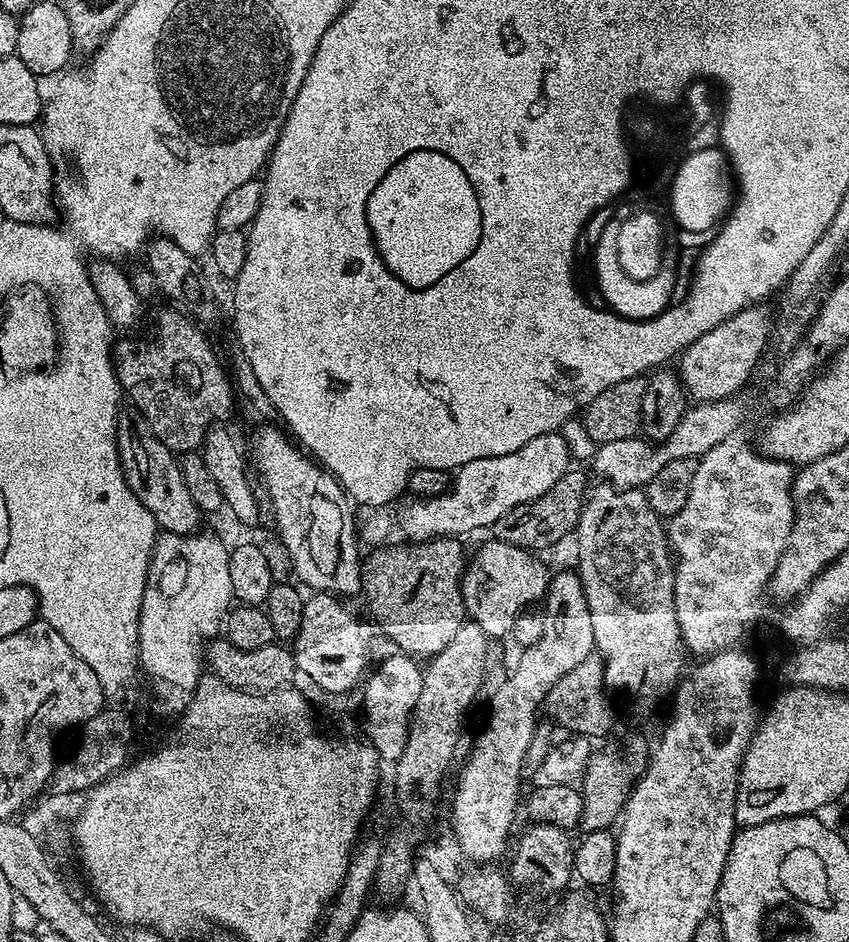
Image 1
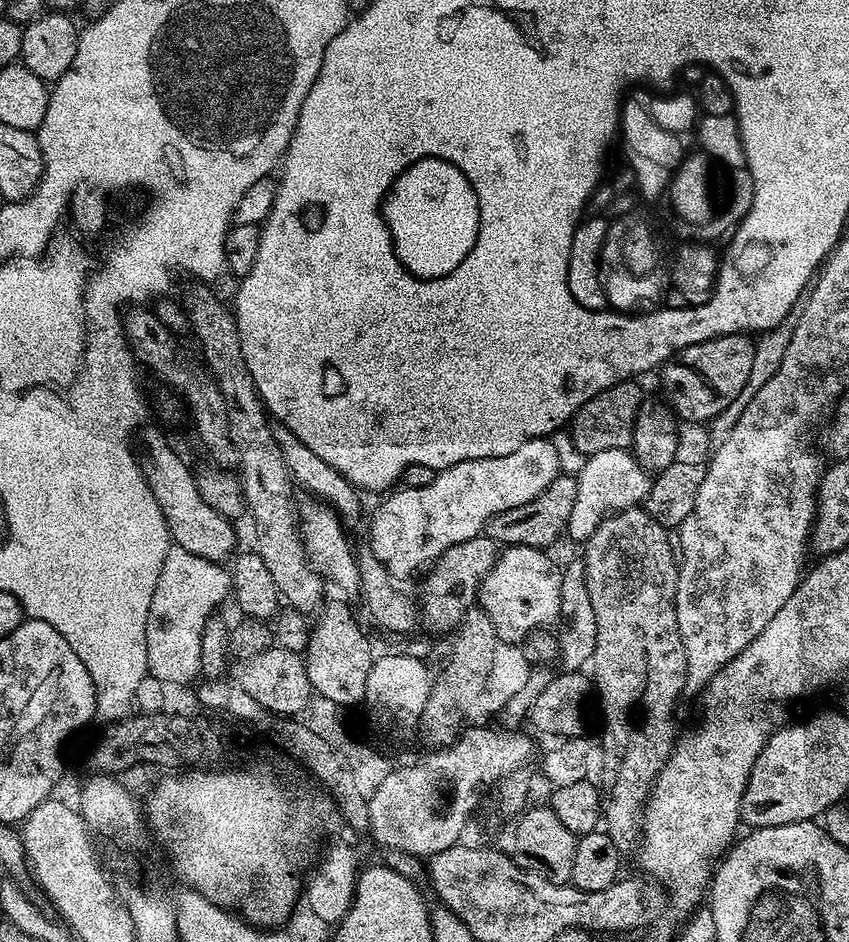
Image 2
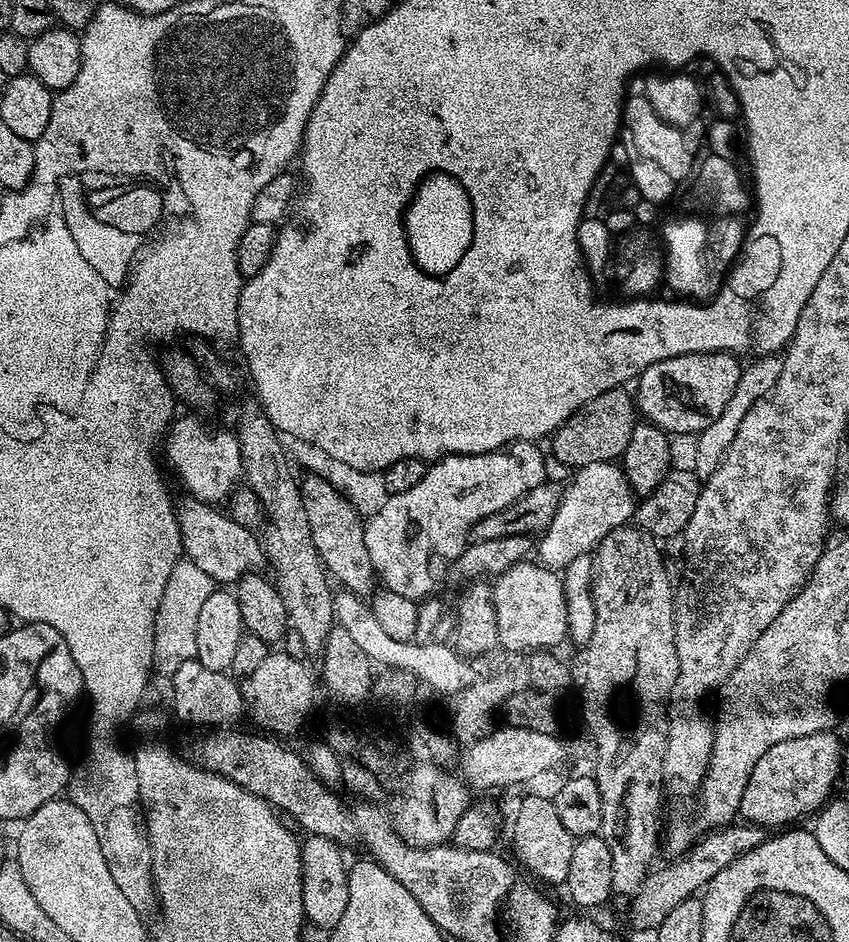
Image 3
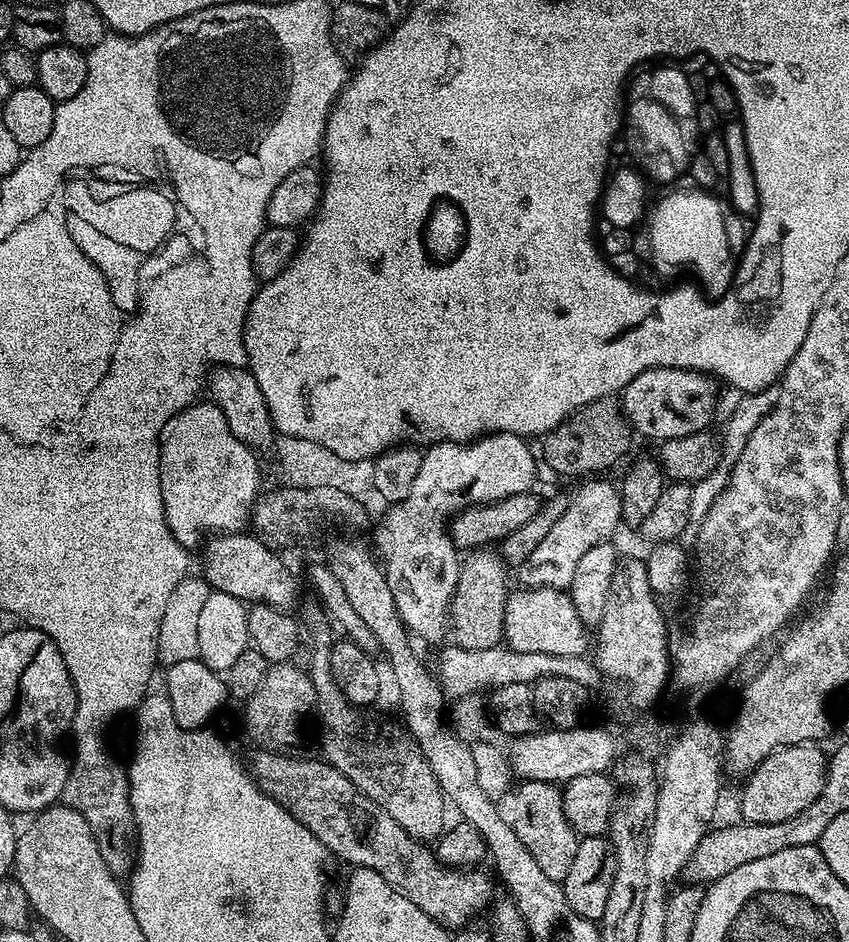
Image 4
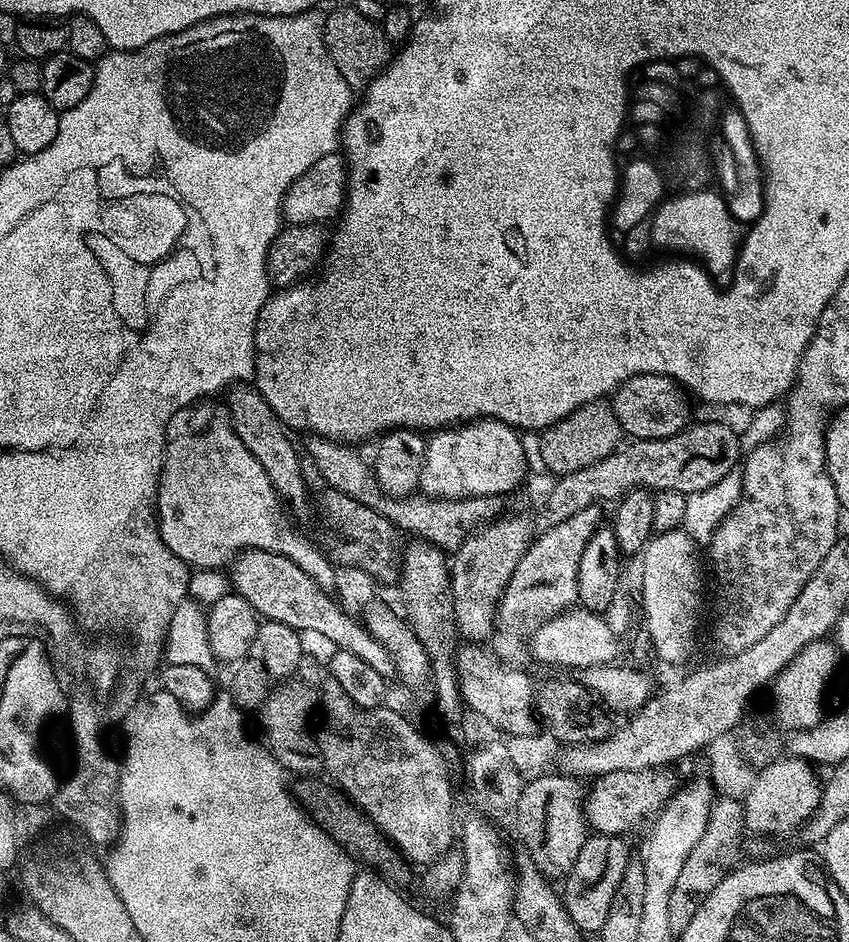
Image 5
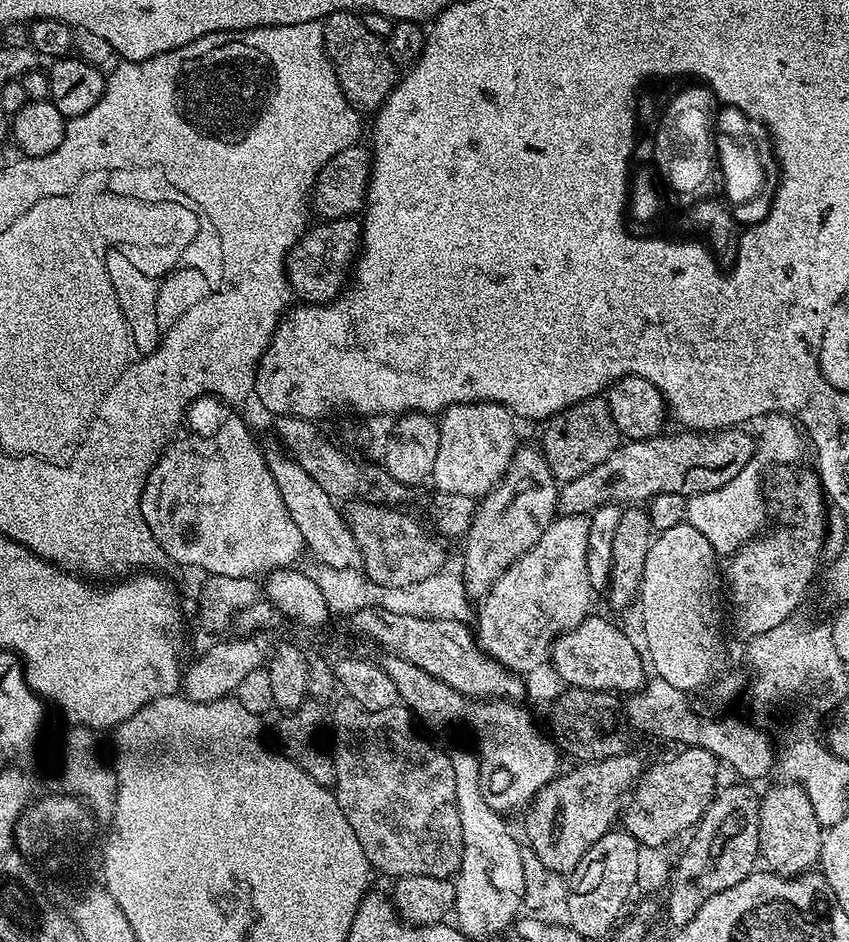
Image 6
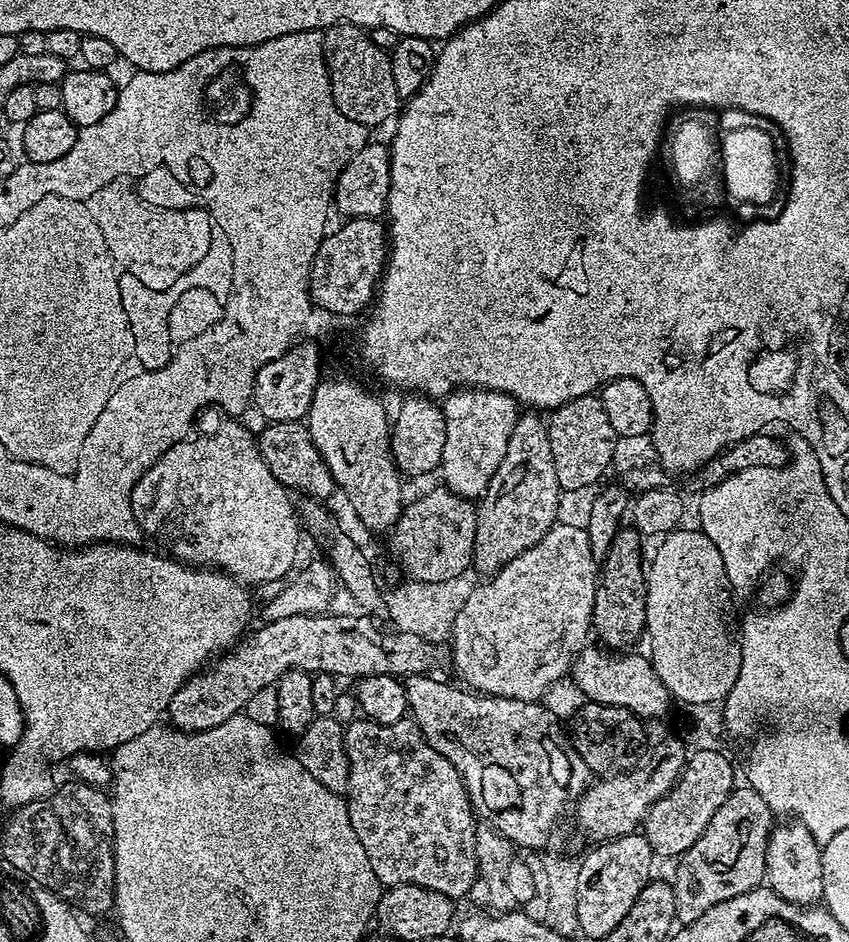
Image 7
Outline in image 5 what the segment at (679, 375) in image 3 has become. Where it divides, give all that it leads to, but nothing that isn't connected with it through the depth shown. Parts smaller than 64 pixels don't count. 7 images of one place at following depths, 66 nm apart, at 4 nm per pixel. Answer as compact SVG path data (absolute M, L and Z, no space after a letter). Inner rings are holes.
M658 374L632 376L622 381L610 396L612 413L614 418L618 418L621 433L632 440L670 438L687 428L693 419L688 400L689 393L681 385Z

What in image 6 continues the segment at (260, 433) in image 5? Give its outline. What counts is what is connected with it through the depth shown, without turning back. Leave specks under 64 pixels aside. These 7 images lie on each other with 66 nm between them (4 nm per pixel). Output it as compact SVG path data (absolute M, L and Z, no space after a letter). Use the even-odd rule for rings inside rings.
M279 447L273 448L265 451L267 468L277 483L278 492L286 505L286 510L290 513L290 518L302 533L305 549L309 555L319 564L361 571L364 565L361 552L354 542L351 527L346 523L345 517L343 520L341 514L334 508L335 499L326 494L322 486L310 478L306 470L298 466Z

